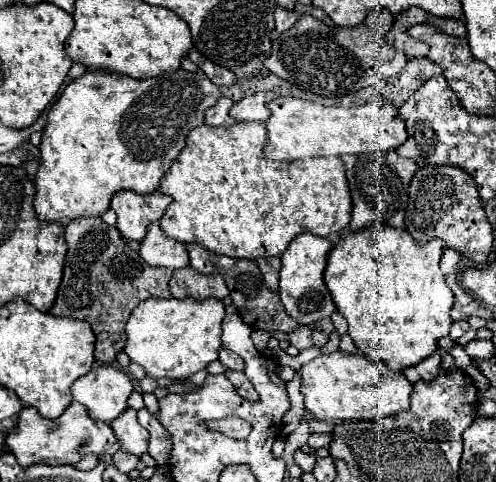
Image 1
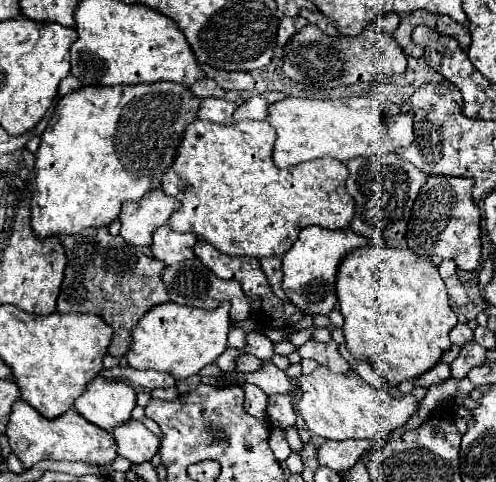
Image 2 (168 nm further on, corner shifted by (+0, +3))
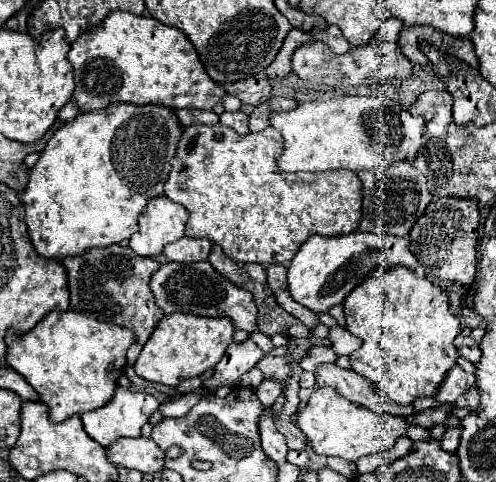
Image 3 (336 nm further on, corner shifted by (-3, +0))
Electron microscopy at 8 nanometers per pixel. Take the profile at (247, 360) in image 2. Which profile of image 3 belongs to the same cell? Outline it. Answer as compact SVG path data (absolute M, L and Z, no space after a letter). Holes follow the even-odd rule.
M263 356L255 368L259 368L267 380L271 380L271 378L287 380L291 374L291 370L285 362L285 356Z

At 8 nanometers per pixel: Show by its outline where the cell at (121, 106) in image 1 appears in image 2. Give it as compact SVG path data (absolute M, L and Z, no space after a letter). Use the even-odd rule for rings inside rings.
M158 81L152 85L116 85L116 87L82 87L70 95L64 95L58 103L56 103L56 111L44 131L44 139L36 151L36 175L34 175L34 187L32 187L32 199L30 199L30 207L32 207L32 231L38 239L48 239L48 237L58 237L58 235L76 235L86 227L108 227L114 219L118 219L120 215L120 207L124 201L140 201L142 195L146 191L158 189L162 183L162 175L168 171L168 167L172 165L176 153L178 153L178 143L184 135L186 125L190 125L192 121L196 121L198 117L198 107L200 107L200 99L194 97L190 93L190 89L186 89L180 83L172 83L172 81Z

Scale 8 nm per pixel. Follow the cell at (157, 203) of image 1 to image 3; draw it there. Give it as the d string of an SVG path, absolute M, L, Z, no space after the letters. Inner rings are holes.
M167 196L151 198L149 204L145 206L145 210L139 216L139 230L129 238L129 248L135 254L139 254L139 256L155 256L155 254L161 254L163 248L165 248L165 244L175 242L175 240L179 240L183 236L183 228L185 228L187 218L189 218L187 208L183 208L181 204L171 202Z

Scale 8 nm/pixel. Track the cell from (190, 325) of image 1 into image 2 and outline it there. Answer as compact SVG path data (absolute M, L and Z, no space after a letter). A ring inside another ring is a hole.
M172 301L148 311L148 315L144 315L144 319L140 319L136 325L136 331L132 331L132 347L126 355L128 365L140 371L164 371L174 375L178 381L200 373L202 367L214 363L218 355L228 347L228 311L228 303L222 303L218 309L204 311Z

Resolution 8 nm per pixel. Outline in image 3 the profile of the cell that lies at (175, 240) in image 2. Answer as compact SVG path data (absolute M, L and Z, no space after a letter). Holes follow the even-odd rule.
M179 238L173 244L167 244L163 254L167 256L167 260L173 262L197 262L197 260L207 260L209 252L211 252L213 242L209 238Z

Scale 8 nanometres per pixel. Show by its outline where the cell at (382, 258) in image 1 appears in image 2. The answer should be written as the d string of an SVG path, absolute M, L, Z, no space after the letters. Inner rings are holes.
M364 247L352 251L340 265L338 281L336 281L338 305L344 315L344 337L346 347L352 357L366 361L374 367L374 371L384 377L392 387L398 387L402 381L414 381L428 369L432 369L442 353L446 353L452 343L448 333L456 327L458 319L452 307L448 305L446 285L438 275L438 269L430 259L424 259L408 249L396 247Z

